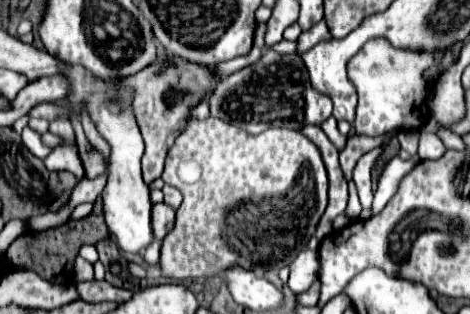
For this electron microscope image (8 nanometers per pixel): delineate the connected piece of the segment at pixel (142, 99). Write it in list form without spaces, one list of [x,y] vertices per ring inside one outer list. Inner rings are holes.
[[[166,53],[166,65],[152,63],[150,67],[142,69],[138,75],[128,77],[122,81],[126,89],[132,91],[132,113],[136,117],[136,123],[140,127],[140,133],[146,143],[146,151],[142,157],[142,177],[144,183],[150,185],[150,189],[162,189],[165,185],[162,179],[158,179],[164,171],[164,161],[174,145],[176,137],[186,129],[188,119],[192,119],[192,109],[200,105],[204,99],[212,95],[216,85],[220,83],[220,77],[214,75],[214,67],[200,65],[186,61],[182,57]],[[166,67],[166,69],[164,69]]]

